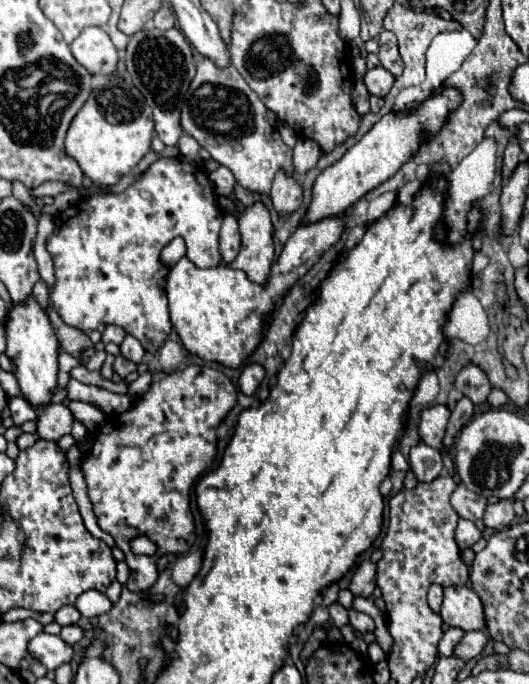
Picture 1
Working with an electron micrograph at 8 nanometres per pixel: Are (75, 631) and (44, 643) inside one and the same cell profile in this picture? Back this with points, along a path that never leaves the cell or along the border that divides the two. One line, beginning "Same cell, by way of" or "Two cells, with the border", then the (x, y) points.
Two cells, with the border (60, 635), (60, 637), (67, 644), (70, 644), (72, 647), (75, 647)

